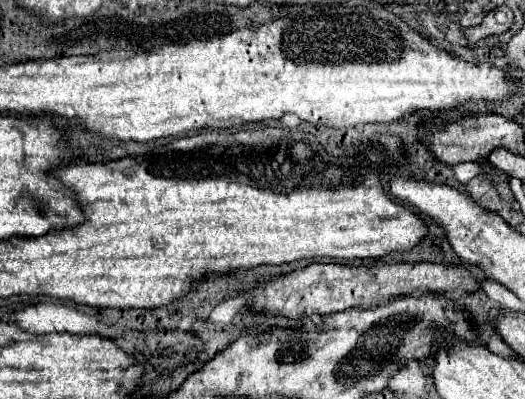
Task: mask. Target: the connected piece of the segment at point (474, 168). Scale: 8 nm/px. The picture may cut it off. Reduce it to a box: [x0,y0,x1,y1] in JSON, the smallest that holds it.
[452,162,487,184]

